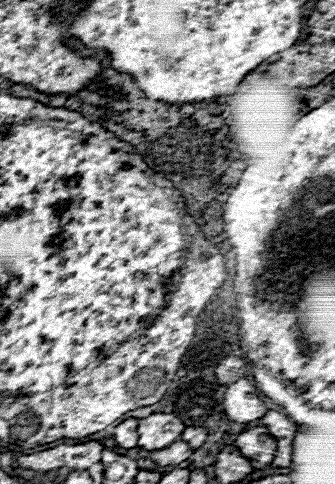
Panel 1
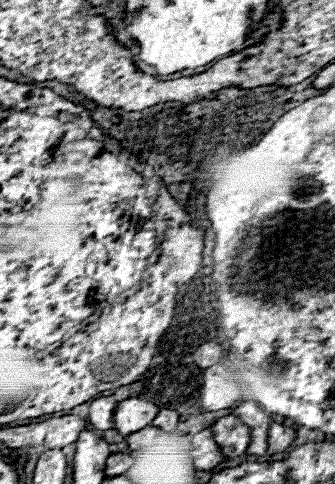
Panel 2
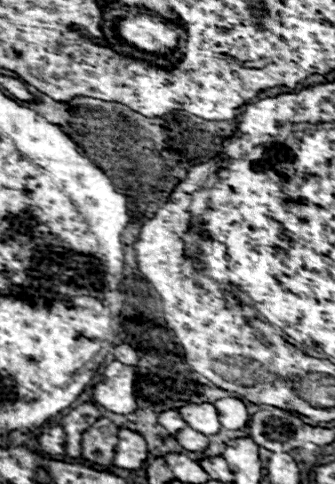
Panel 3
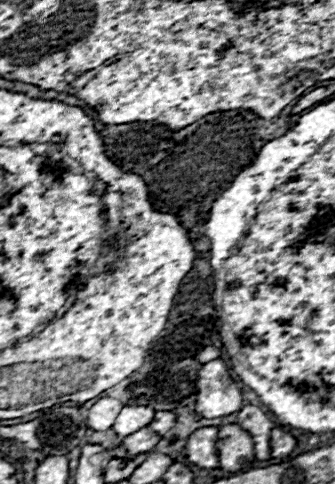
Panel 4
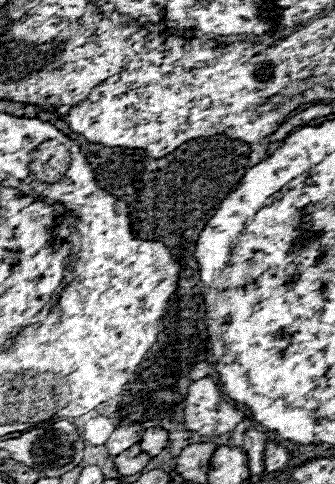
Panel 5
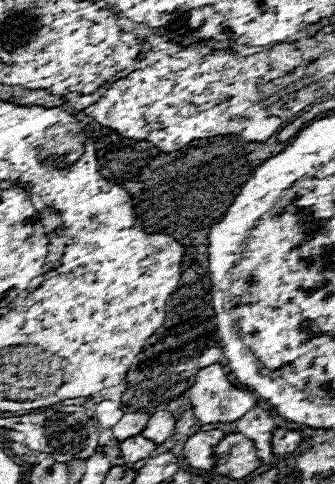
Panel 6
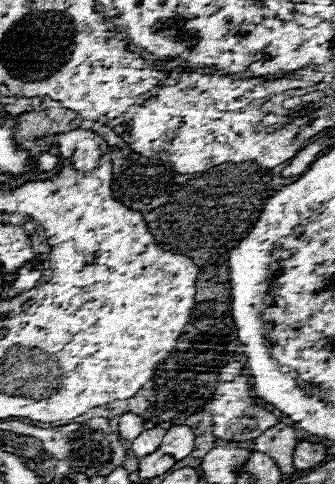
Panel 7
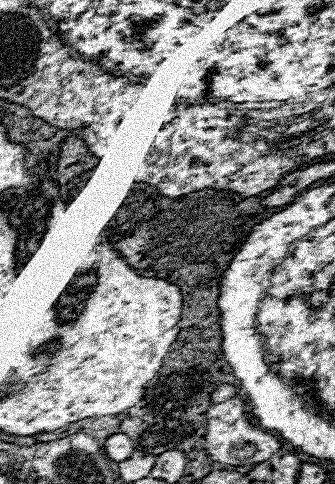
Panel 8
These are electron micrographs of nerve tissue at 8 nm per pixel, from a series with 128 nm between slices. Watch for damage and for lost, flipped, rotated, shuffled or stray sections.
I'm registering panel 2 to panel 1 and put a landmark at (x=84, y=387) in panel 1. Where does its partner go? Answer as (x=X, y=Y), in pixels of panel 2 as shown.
(x=61, y=365)

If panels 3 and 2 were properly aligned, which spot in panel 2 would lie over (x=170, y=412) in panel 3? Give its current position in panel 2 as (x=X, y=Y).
(x=164, y=412)

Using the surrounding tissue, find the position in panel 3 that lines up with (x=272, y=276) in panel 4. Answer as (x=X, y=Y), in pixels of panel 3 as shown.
(x=62, y=276)

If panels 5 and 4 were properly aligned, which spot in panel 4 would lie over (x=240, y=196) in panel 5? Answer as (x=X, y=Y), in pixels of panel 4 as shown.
(x=251, y=182)

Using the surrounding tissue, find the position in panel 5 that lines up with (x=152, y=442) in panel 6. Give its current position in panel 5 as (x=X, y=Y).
(x=145, y=458)

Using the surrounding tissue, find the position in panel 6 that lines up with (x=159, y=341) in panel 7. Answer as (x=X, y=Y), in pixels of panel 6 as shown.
(x=139, y=328)

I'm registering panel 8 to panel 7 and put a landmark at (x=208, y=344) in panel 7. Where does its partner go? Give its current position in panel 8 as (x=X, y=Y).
(x=198, y=366)

